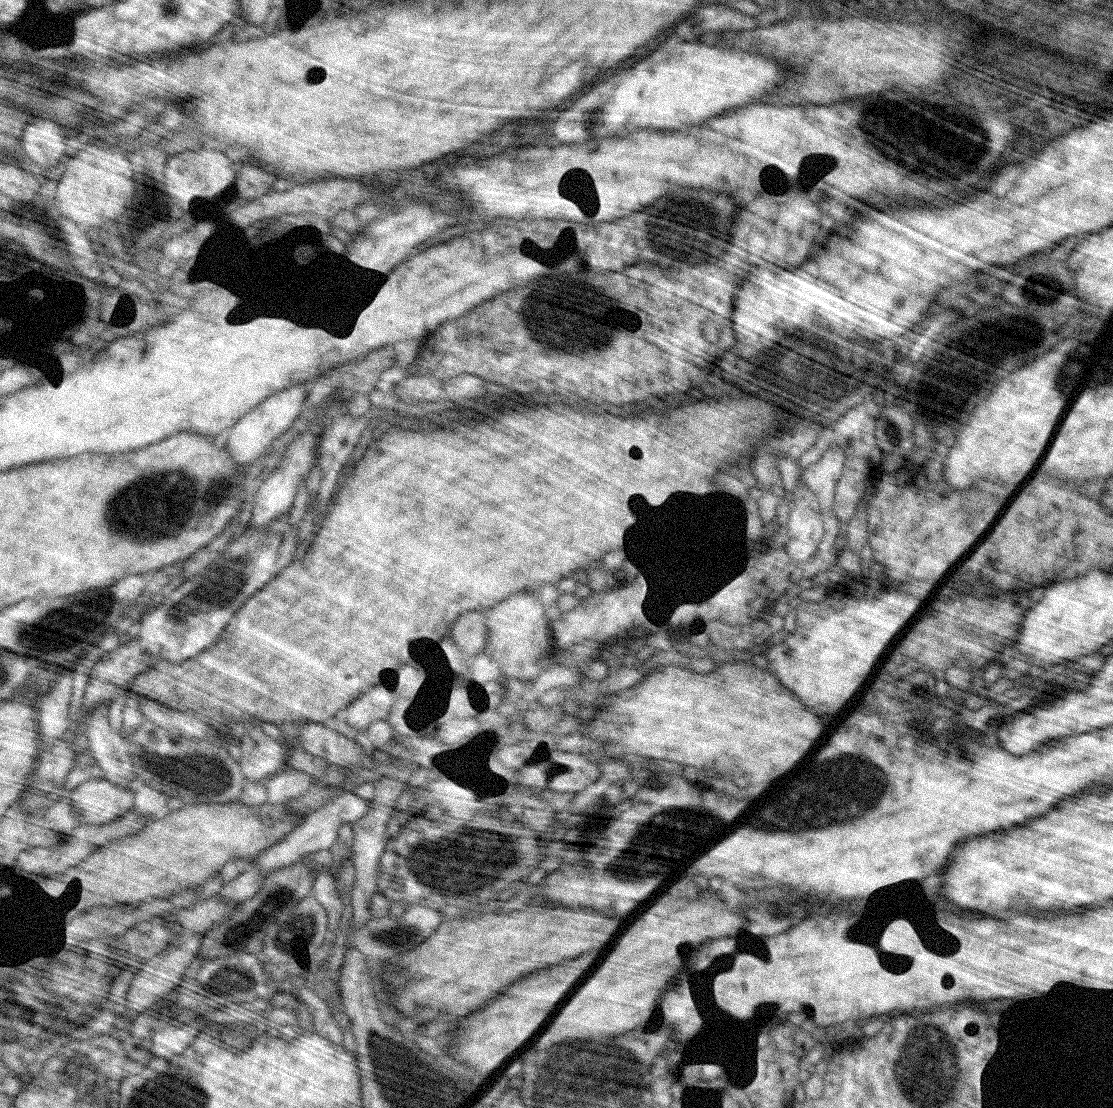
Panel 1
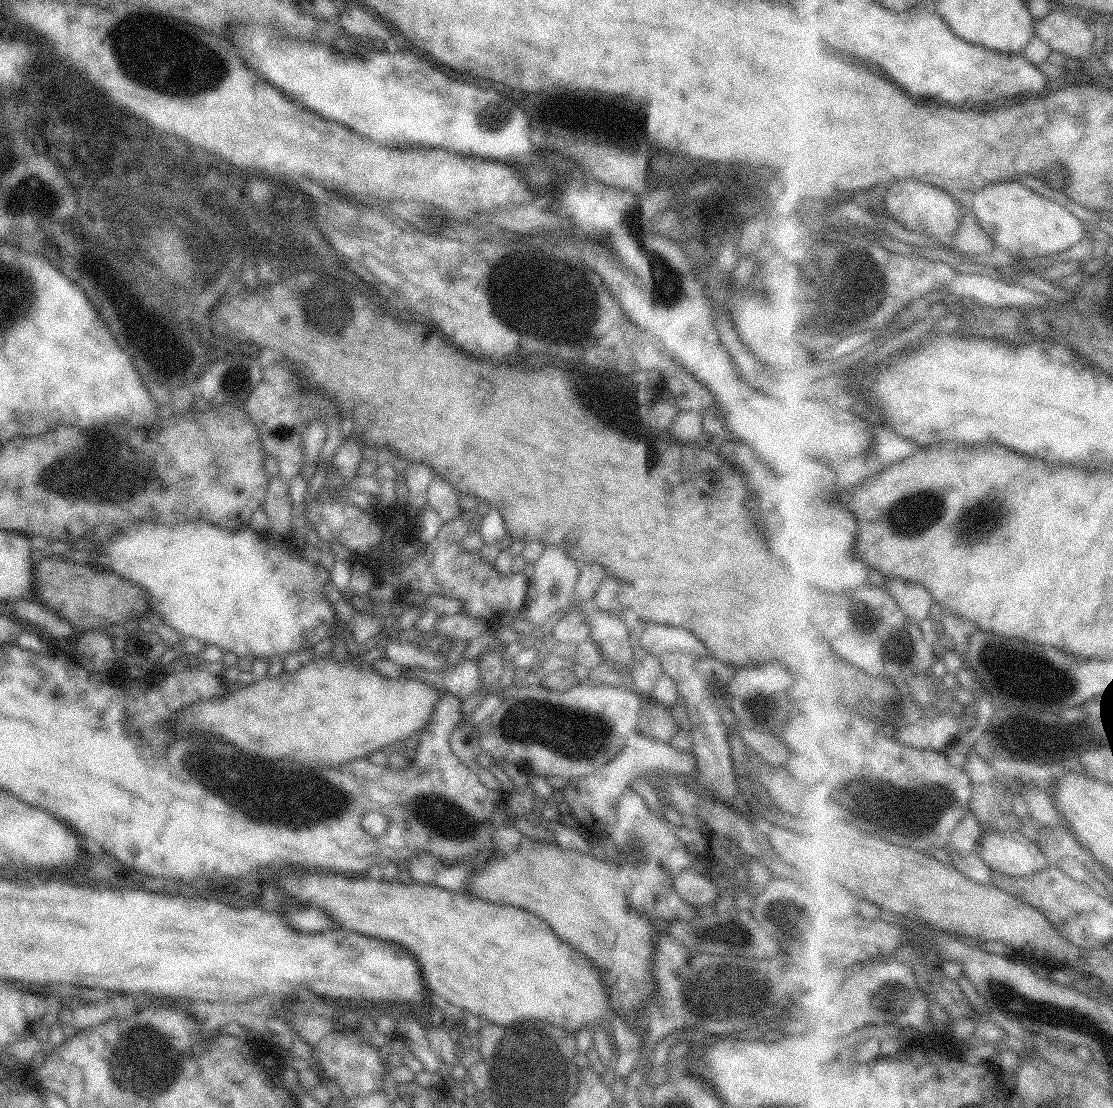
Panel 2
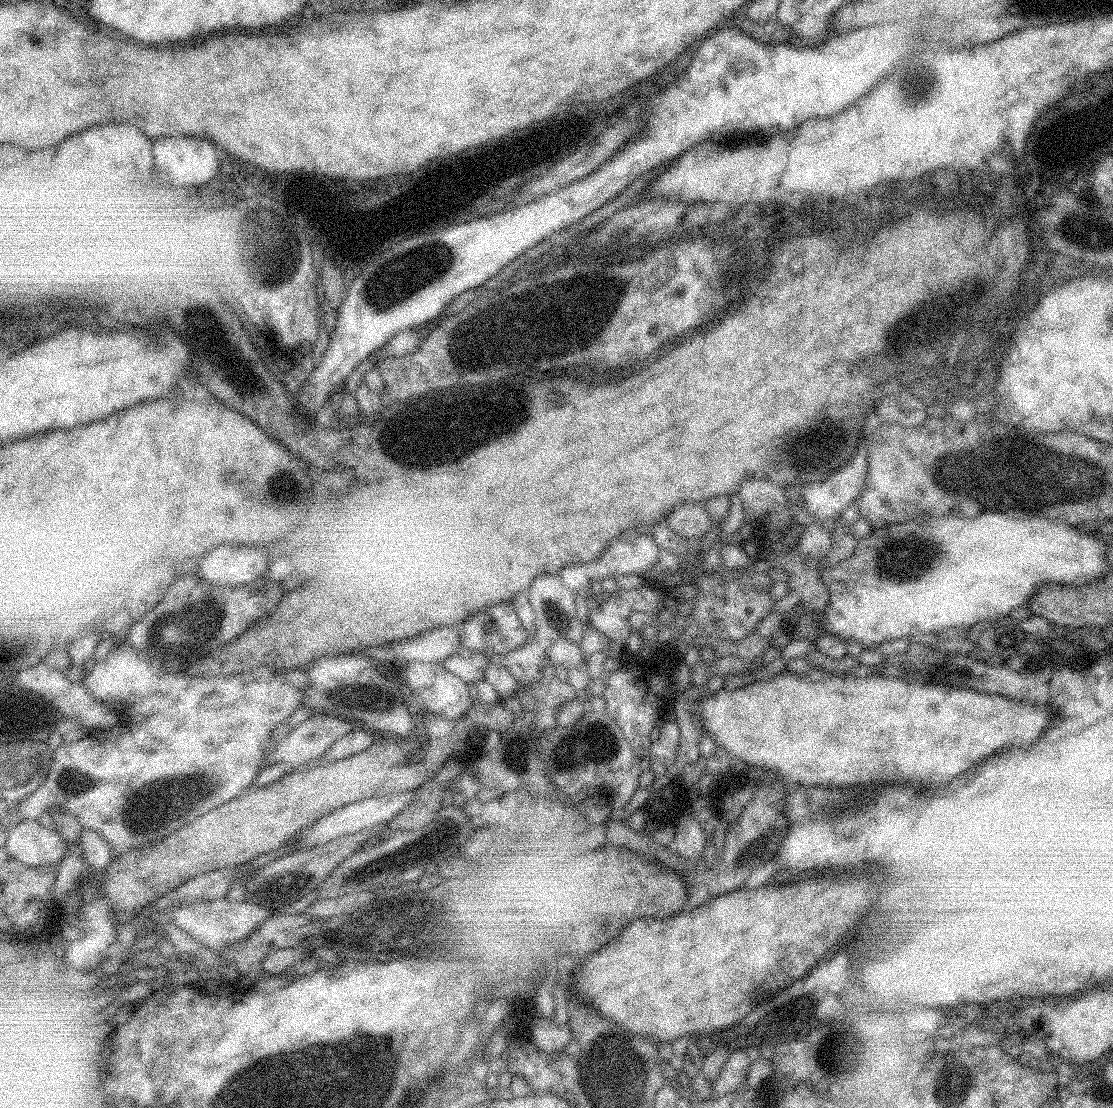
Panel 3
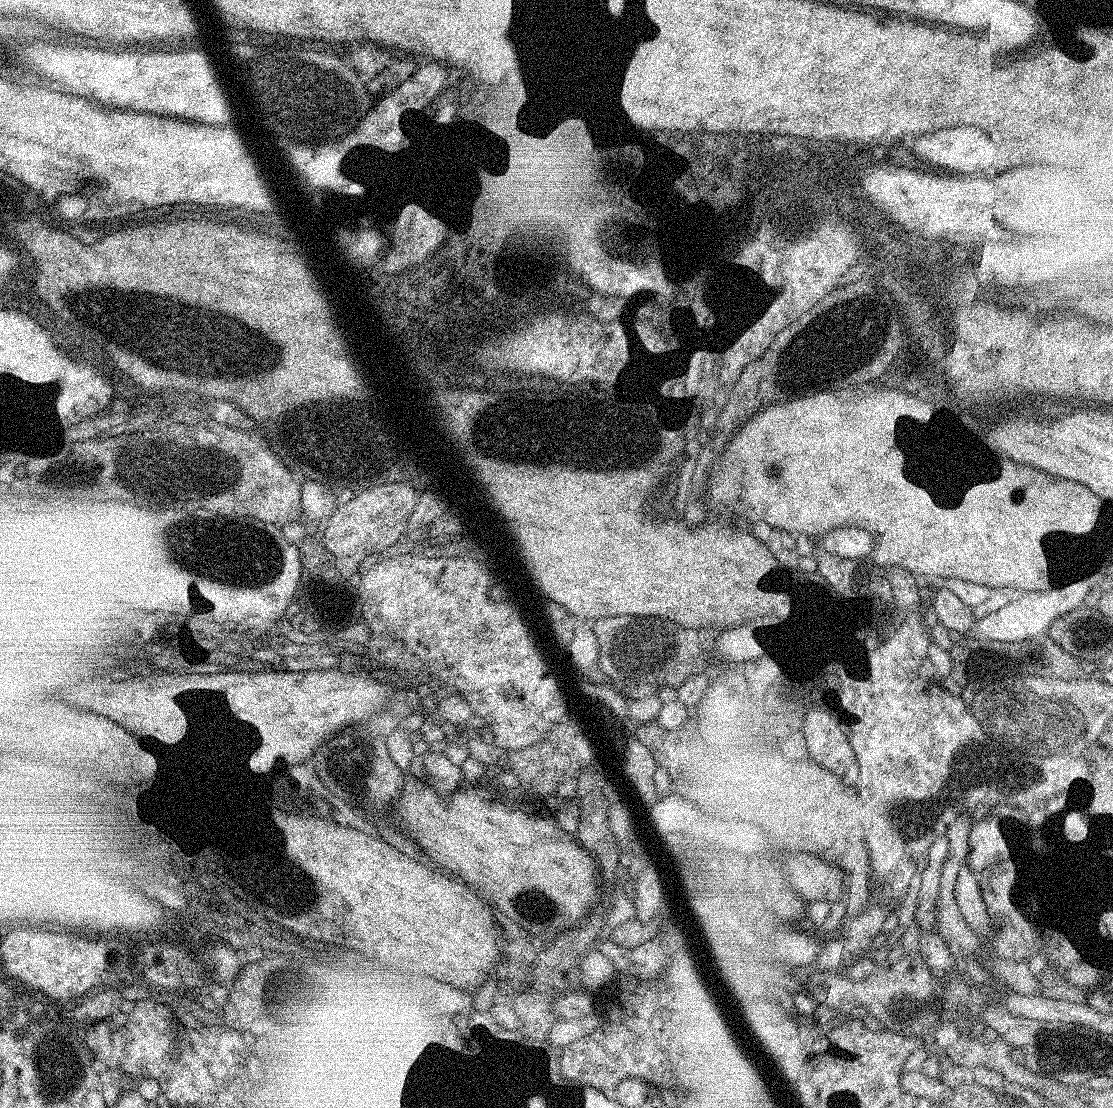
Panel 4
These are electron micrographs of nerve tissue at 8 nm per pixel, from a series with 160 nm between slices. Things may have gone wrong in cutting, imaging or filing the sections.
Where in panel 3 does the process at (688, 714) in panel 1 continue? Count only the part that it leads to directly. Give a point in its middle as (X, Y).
(820, 729)

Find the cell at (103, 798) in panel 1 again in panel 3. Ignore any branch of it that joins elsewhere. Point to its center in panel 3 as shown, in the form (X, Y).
(31, 843)

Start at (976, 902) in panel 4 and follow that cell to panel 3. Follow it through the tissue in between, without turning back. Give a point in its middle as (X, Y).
(70, 866)

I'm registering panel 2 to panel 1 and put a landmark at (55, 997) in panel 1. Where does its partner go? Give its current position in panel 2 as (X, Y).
(1097, 1031)

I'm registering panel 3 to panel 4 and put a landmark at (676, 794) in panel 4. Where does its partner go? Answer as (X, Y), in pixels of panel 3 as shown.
(480, 760)

